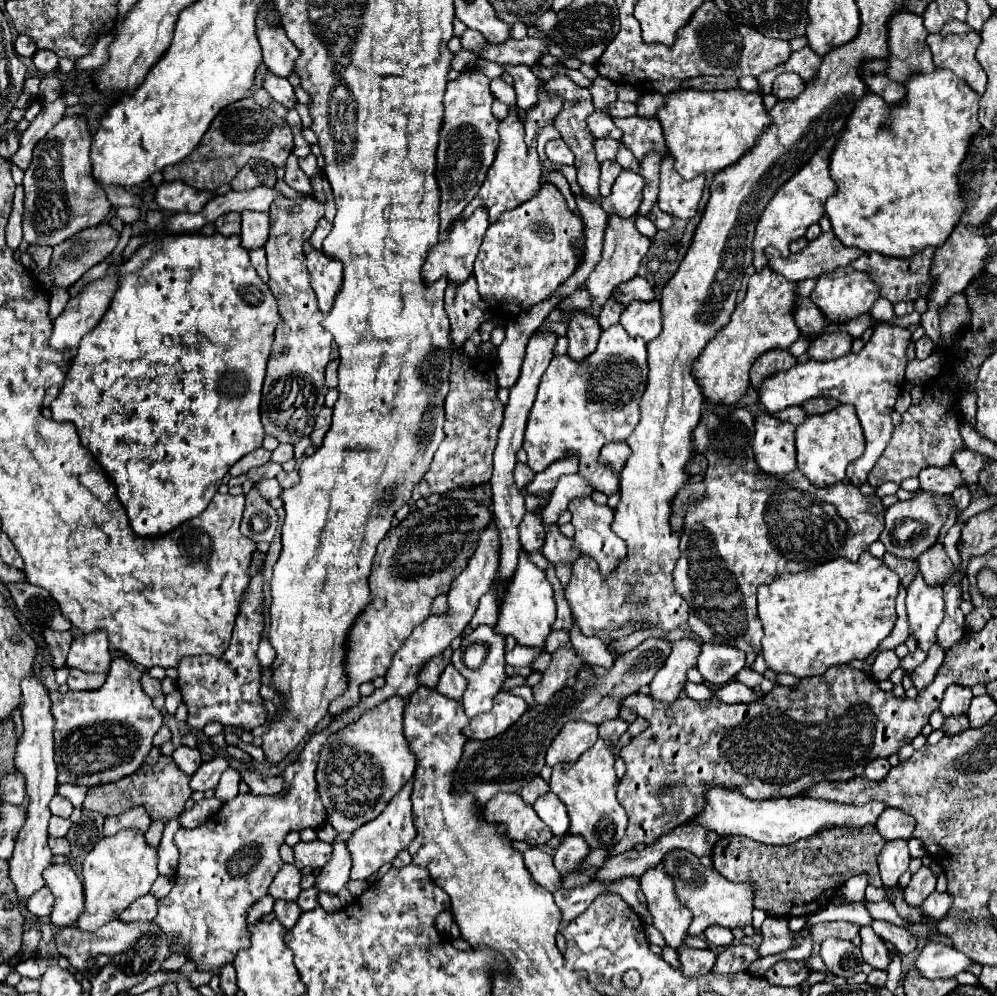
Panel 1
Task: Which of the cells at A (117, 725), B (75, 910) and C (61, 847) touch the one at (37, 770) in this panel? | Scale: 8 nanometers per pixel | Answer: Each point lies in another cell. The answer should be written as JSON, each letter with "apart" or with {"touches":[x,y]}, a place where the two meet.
{"A":{"touches":[53,740]},"B":{"touches":[45,871]},"C":{"touches":[49,846]}}

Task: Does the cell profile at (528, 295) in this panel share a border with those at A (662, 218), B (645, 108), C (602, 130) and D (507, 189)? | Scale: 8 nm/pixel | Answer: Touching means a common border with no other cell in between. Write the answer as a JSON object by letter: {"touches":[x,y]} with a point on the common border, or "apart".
{"A":"apart","B":"apart","C":"apart","D":{"touches":[518,205]}}

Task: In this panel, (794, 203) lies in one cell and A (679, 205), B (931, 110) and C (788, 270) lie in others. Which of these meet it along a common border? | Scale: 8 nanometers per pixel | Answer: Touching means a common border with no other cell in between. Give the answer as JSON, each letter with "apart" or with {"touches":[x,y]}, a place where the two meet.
{"A":"apart","B":{"touches":[831,176]},"C":{"touches":[777,251]}}

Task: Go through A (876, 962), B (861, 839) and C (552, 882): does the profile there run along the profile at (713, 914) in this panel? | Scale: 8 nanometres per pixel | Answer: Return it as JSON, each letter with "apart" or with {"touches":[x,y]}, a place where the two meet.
{"A":"apart","B":{"touches":[738,881]},"C":"apart"}

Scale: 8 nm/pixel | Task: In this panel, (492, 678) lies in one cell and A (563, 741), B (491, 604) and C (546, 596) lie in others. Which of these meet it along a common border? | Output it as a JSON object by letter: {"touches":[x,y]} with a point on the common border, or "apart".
{"A":"apart","B":{"touches":[480,625]},"C":{"touches":[498,634]}}

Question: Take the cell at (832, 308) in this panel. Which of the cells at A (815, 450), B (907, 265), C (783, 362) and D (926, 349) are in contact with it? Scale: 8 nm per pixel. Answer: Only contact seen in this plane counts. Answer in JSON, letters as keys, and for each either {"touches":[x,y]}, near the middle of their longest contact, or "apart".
{"A":"apart","B":{"touches":[870,277]},"C":"apart","D":"apart"}

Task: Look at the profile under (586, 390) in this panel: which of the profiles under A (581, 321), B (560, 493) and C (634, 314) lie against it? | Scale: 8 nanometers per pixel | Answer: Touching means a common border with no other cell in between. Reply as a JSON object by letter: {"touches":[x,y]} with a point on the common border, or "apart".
{"A":{"touches":[589,354]},"B":{"touches":[586,480]},"C":{"touches":[631,334]}}

